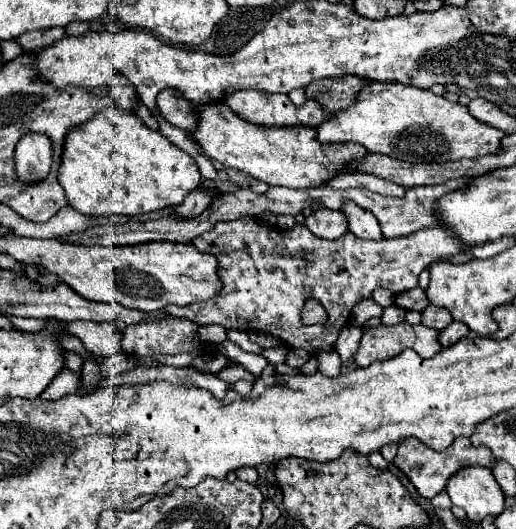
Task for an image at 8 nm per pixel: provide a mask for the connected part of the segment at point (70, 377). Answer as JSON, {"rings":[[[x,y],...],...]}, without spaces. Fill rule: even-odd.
{"rings":[[[63,367],[59,371],[59,375],[49,383],[49,387],[41,393],[41,399],[59,399],[63,395],[69,395],[69,393],[75,393],[81,385],[81,377],[79,373]]]}

